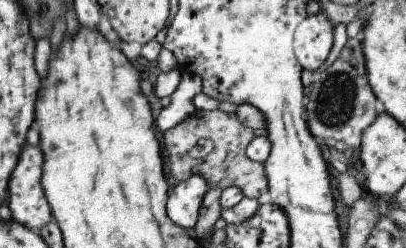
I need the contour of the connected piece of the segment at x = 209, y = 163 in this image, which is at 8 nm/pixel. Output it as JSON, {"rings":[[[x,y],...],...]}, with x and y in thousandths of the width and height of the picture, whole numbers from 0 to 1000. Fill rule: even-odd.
{"rings":[[[483,440],[473,468],[433,508],[406,524],[399,540],[404,605],[414,613],[419,702],[429,726],[463,726],[473,706],[493,706],[512,742],[512,758],[584,750],[601,794],[633,802],[663,770],[653,669],[626,653],[606,629],[606,597],[626,556],[626,524],[601,508],[581,456],[547,444],[500,448]],[[468,605],[500,613],[498,637],[473,637]]]}

